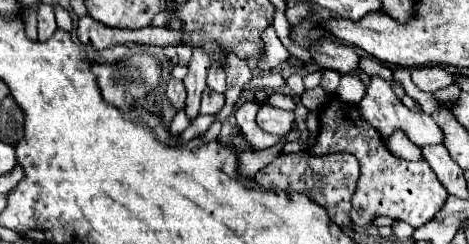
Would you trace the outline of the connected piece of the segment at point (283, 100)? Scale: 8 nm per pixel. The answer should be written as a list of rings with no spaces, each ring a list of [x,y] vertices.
[[[275,90],[275,92],[267,94],[267,98],[265,98],[263,102],[259,102],[257,98],[253,98],[253,102],[257,102],[259,106],[267,104],[267,106],[275,106],[275,108],[283,108],[283,110],[295,110],[295,108],[297,108],[297,102],[295,102],[295,98],[293,98],[291,94],[279,92],[279,90]]]

